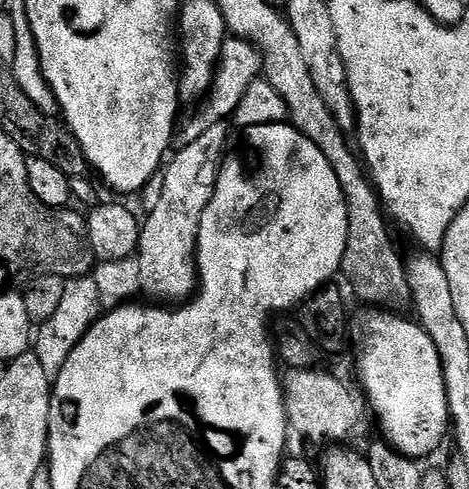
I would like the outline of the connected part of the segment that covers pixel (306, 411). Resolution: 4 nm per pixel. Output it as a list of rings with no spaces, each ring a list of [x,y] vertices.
[[[290,369],[289,375],[284,375],[285,411],[289,416],[289,429],[294,435],[302,434],[309,442],[348,443],[348,438],[365,422],[366,399],[356,389],[353,391],[343,379],[321,369]]]

